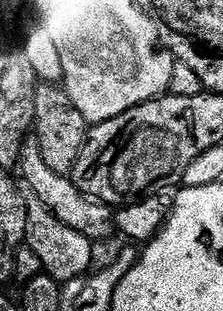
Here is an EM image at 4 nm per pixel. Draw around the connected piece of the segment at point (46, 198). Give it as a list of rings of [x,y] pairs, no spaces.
[[[29,142],[25,146],[18,164],[18,171],[24,174],[23,186],[31,194],[39,197],[42,205],[46,205],[46,209],[50,213],[54,213],[54,217],[58,217],[58,221],[62,221],[62,225],[70,225],[70,229],[74,229],[74,233],[82,233],[82,237],[93,241],[110,238],[114,235],[113,208],[100,199],[82,193],[82,189],[78,189],[78,185],[71,177],[62,173],[54,173],[54,169],[50,169],[50,165],[46,165],[46,161],[42,161],[42,153],[36,142]]]

